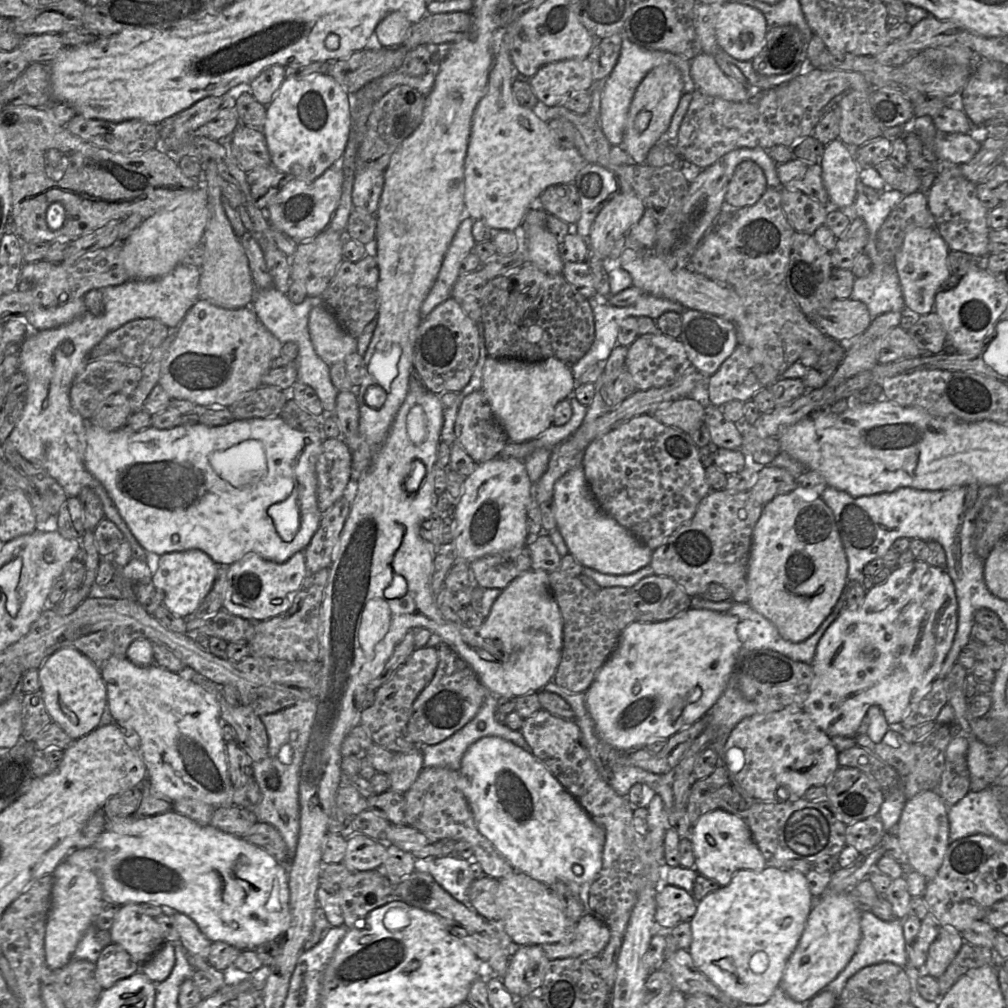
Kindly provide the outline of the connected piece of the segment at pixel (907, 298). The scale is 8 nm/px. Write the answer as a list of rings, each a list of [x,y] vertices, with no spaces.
[[[915,228],[908,232],[895,256],[895,267],[903,292],[905,308],[922,315],[933,312],[936,293],[951,275],[948,268],[948,248],[936,228]]]

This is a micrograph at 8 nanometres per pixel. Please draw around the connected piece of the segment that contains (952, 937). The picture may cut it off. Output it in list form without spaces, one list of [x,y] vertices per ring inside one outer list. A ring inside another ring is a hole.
[[[941,928],[929,947],[923,972],[938,979],[946,971],[962,947],[964,940],[955,929]]]

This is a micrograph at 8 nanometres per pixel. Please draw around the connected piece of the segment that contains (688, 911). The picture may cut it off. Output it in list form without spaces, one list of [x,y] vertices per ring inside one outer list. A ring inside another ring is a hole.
[[[667,884],[656,896],[655,921],[669,929],[690,921],[697,911],[698,902],[681,887]]]

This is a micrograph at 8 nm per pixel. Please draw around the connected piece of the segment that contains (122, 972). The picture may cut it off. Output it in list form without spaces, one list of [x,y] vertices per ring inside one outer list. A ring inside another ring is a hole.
[[[111,943],[103,948],[96,964],[97,981],[103,990],[111,988],[119,980],[128,978],[141,969],[130,954],[120,945]]]

